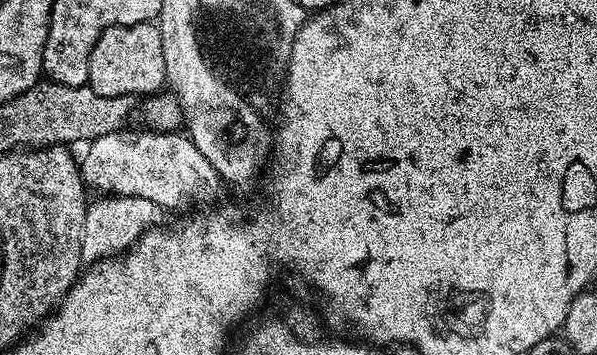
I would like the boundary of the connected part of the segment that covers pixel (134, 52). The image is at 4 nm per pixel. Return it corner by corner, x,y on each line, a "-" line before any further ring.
145,21
135,25
113,25
103,31
96,47
92,47
92,55
88,63
88,87
96,91
96,95
138,99
141,98
141,93
157,94
166,84
163,44
157,24

